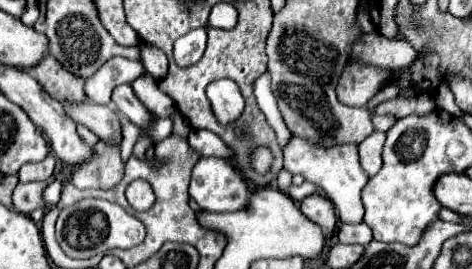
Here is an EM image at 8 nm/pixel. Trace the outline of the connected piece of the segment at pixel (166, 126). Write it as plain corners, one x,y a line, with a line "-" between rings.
156,118
156,127
152,129
152,141
153,145
158,143
160,139
164,139
166,135
172,134
173,124
170,118

